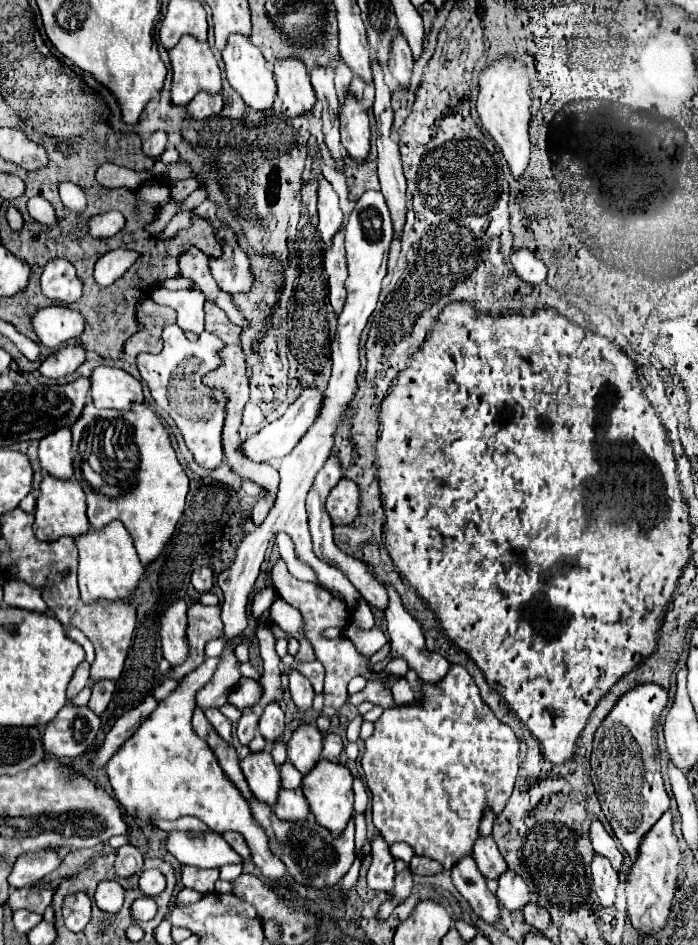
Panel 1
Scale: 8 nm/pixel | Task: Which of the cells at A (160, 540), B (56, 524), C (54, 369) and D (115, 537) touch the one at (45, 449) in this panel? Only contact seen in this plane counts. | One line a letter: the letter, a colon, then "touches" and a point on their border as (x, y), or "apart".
A: touches (73, 465)
B: touches (58, 477)
C: apart
D: apart

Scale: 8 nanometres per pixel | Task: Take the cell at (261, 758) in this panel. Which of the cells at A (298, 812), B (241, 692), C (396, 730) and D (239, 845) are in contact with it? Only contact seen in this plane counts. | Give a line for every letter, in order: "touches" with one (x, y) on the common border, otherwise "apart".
A: touches (276, 796)
B: apart
C: apart
D: apart

